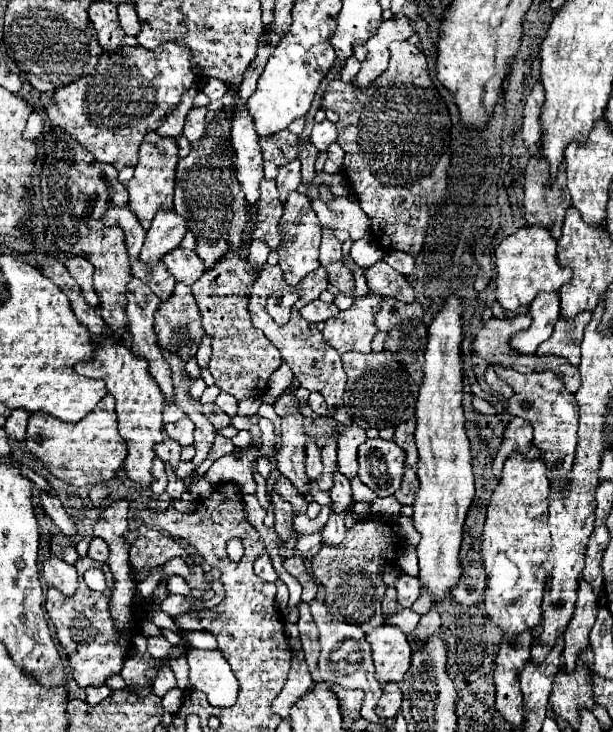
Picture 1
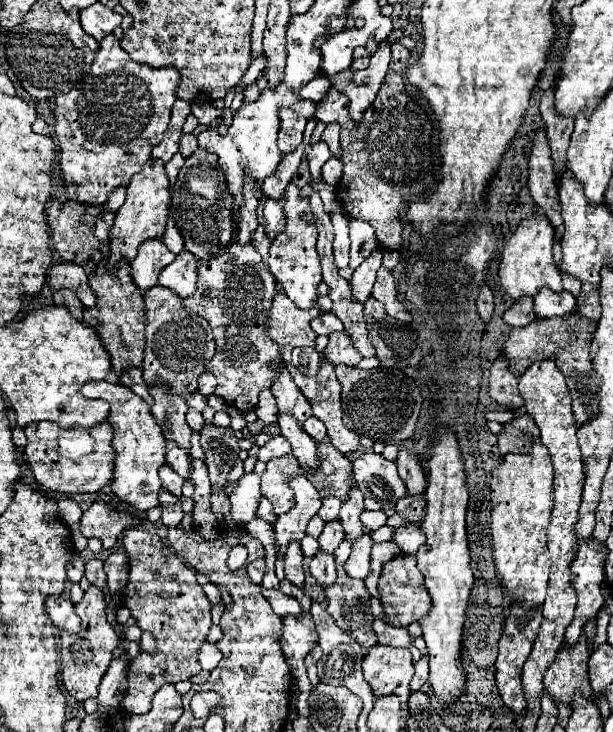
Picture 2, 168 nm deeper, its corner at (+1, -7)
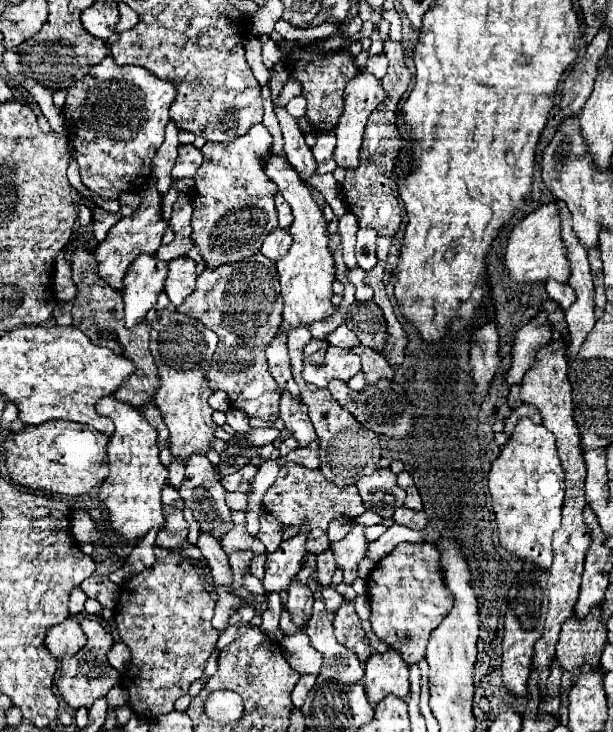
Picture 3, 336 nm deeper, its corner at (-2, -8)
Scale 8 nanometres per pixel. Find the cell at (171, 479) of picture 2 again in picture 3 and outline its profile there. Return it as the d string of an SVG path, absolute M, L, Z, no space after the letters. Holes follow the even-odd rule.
M164 485L164 489L162 489L162 503L170 505L170 507L176 507L180 511L184 509L184 501L180 499L178 491L172 485Z

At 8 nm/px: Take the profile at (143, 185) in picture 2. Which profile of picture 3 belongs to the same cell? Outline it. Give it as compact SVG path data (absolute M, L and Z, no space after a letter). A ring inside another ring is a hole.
M148 183L144 185L144 189L140 191L142 195L142 203L140 207L130 215L130 217L122 217L106 235L106 239L102 243L96 245L94 249L94 257L98 261L98 275L100 279L104 279L112 289L118 289L122 291L124 283L124 275L130 267L130 263L140 255L140 253L148 253L148 255L154 255L156 249L160 247L160 241L162 241L162 233L166 231L168 223L160 217L160 193L156 189L154 183Z

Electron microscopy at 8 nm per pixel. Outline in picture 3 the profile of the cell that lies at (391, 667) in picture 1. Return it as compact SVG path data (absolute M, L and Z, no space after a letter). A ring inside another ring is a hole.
M388 649L386 653L372 653L364 671L364 687L372 705L378 705L386 695L396 695L400 699L408 697L408 667L398 651Z

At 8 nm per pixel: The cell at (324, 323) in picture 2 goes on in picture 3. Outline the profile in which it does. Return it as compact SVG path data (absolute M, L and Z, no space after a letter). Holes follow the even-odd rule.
M340 325L336 331L332 331L328 335L328 343L336 345L336 347L346 347L346 349L354 349L354 347L360 345L358 339L356 339L356 335L346 325Z

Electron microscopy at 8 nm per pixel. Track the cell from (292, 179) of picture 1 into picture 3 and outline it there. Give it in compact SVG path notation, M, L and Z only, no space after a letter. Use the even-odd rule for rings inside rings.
M274 229L262 243L262 255L266 255L268 259L272 259L274 263L278 259L282 259L286 253L288 253L288 247L290 247L290 233L288 231L282 231L282 229Z

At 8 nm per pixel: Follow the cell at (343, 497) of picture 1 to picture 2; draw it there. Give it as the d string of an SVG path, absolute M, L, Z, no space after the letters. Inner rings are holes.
M329 520L325 522L325 528L319 536L319 546L321 550L327 550L327 552L335 552L337 544L343 540L345 532L341 530L341 520Z

